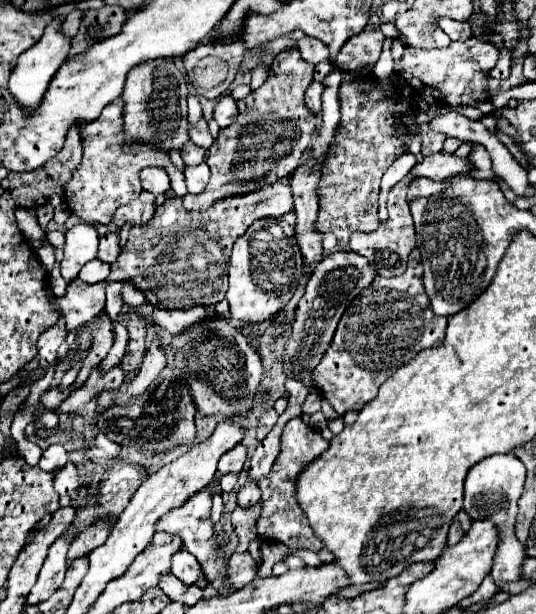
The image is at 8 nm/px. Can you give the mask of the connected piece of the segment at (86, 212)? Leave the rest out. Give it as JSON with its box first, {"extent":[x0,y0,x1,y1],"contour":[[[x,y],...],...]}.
{"extent":[65,97,188,223],"contour":[[[117,97],[115,103],[107,105],[99,119],[81,127],[81,141],[83,141],[83,159],[79,167],[73,171],[73,177],[67,181],[65,201],[73,215],[77,215],[85,223],[111,223],[115,209],[127,205],[141,193],[142,186],[139,179],[141,169],[145,167],[163,167],[166,170],[171,189],[181,198],[188,193],[183,171],[179,171],[169,161],[169,153],[145,143],[135,143],[133,147],[125,149],[125,135],[123,135],[123,99]]]}

